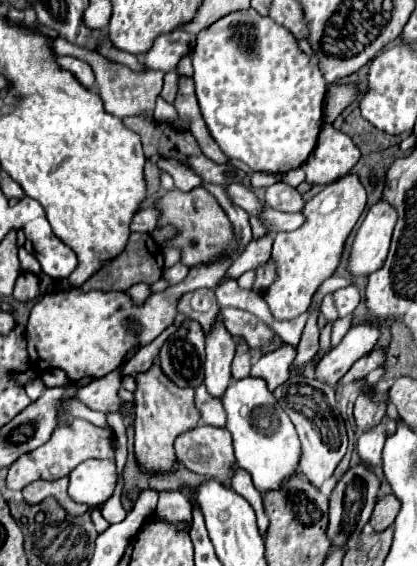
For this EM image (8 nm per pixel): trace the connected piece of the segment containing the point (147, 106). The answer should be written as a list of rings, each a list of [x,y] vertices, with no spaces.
[[[53,40],[53,50],[57,56],[75,56],[75,58],[81,58],[85,60],[87,64],[91,64],[93,72],[95,72],[95,90],[99,92],[99,96],[105,100],[105,110],[111,112],[113,116],[119,116],[119,118],[125,118],[125,116],[133,116],[133,114],[153,114],[153,108],[155,108],[155,98],[157,94],[161,92],[163,88],[163,72],[143,72],[143,74],[137,74],[133,70],[129,70],[127,66],[123,64],[109,64],[103,56],[99,56],[97,52],[91,52],[91,50],[85,50],[81,46],[75,46],[75,44],[69,44],[67,40]]]

